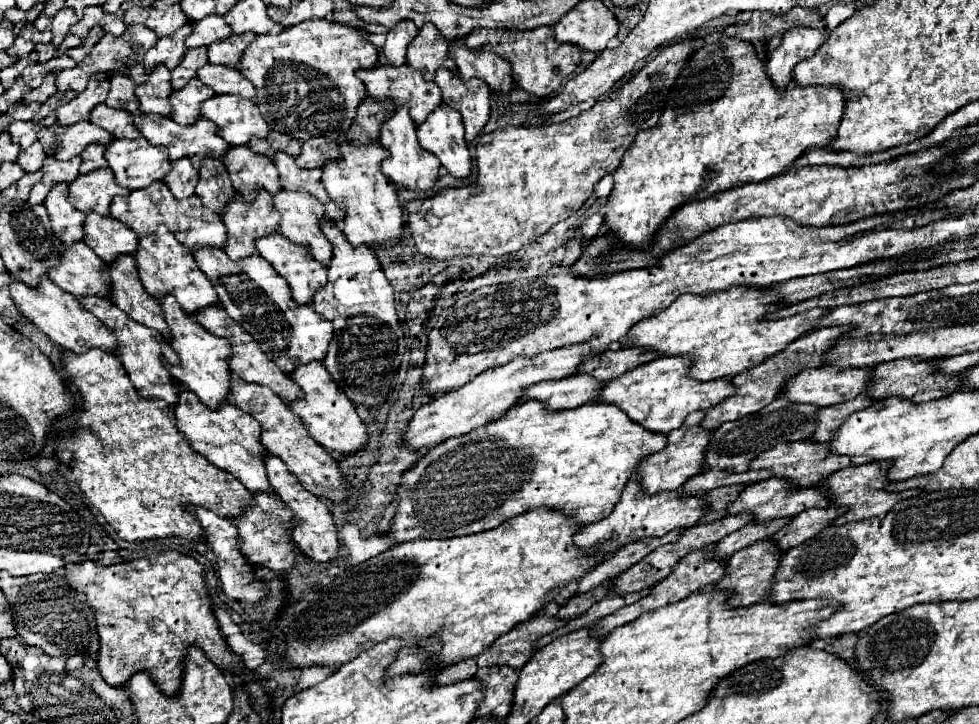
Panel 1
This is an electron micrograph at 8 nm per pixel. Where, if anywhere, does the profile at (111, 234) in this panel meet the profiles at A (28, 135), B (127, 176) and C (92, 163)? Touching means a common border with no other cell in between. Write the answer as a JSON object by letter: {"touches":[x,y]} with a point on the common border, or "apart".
{"A":"apart","B":"apart","C":"apart"}

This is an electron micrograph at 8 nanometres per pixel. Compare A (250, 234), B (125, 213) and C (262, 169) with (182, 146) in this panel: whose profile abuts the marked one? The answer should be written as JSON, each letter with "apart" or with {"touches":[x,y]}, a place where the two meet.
{"A":"apart","B":"apart","C":{"touches":[226,153]}}

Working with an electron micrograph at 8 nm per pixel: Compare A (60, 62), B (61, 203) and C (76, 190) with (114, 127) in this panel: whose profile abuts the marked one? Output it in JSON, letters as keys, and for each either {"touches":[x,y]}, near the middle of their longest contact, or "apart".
{"A":"apart","B":"apart","C":"apart"}

